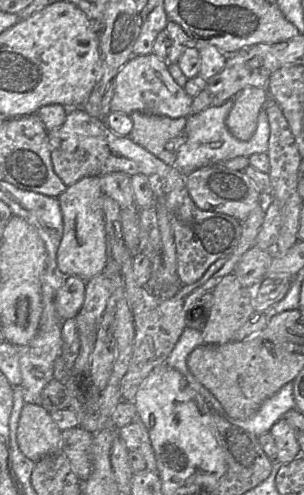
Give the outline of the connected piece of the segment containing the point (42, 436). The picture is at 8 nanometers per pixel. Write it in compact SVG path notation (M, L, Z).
M24 404L16 436L20 451L28 459L37 463L46 456L61 452L61 433L42 405Z

